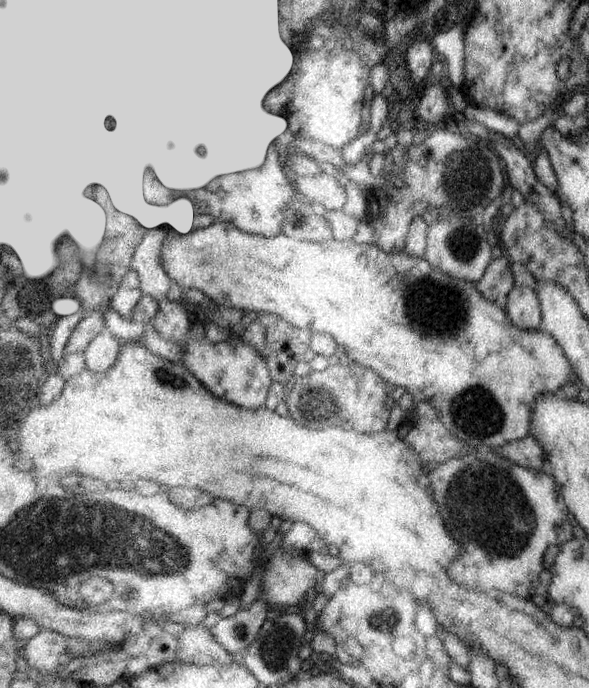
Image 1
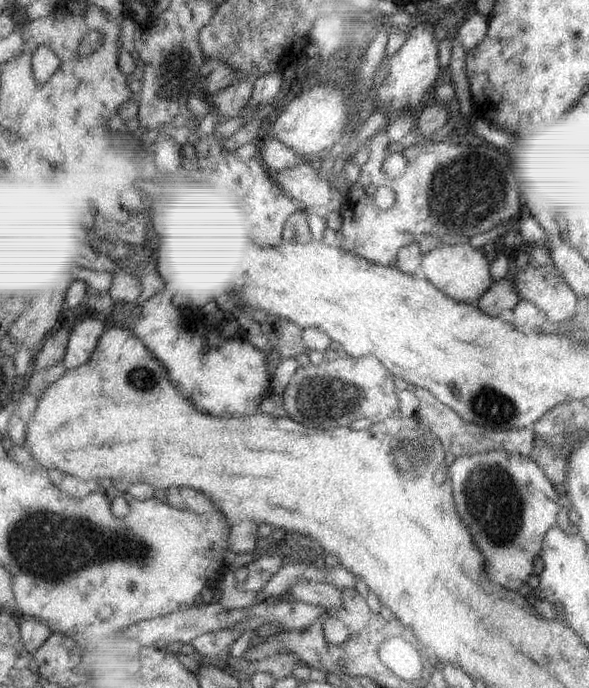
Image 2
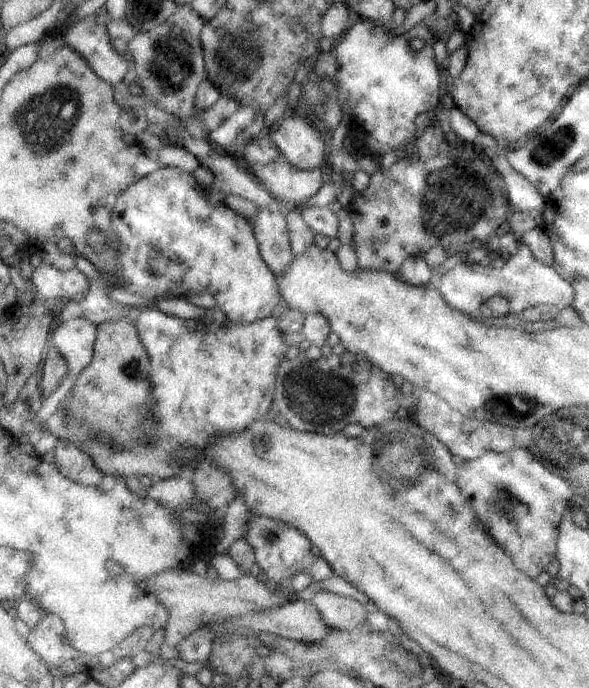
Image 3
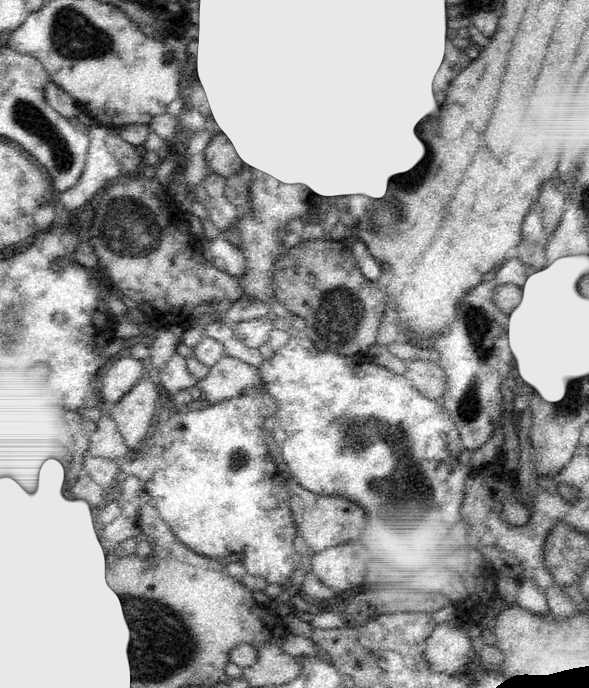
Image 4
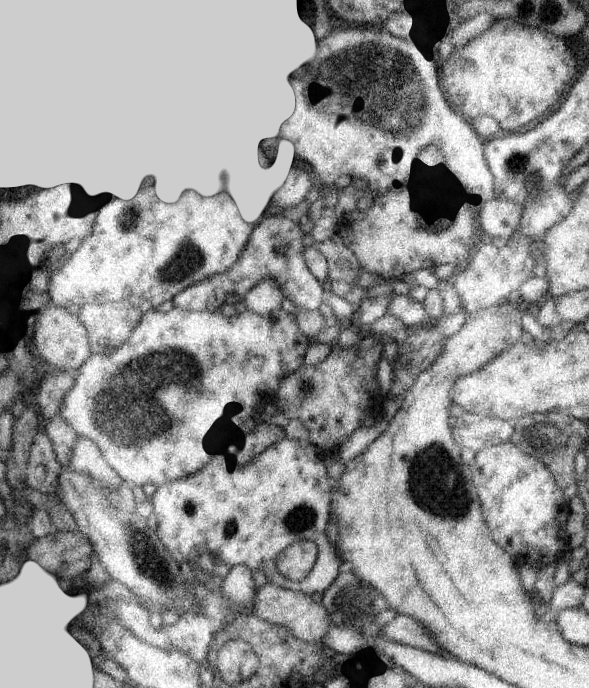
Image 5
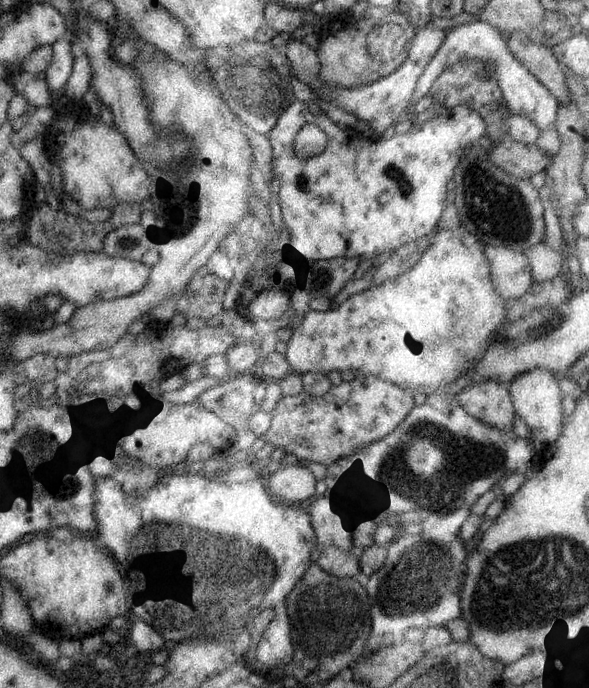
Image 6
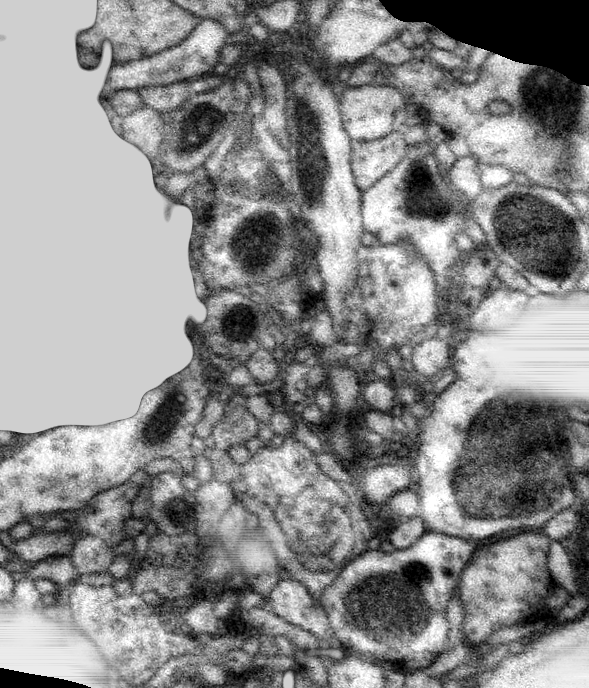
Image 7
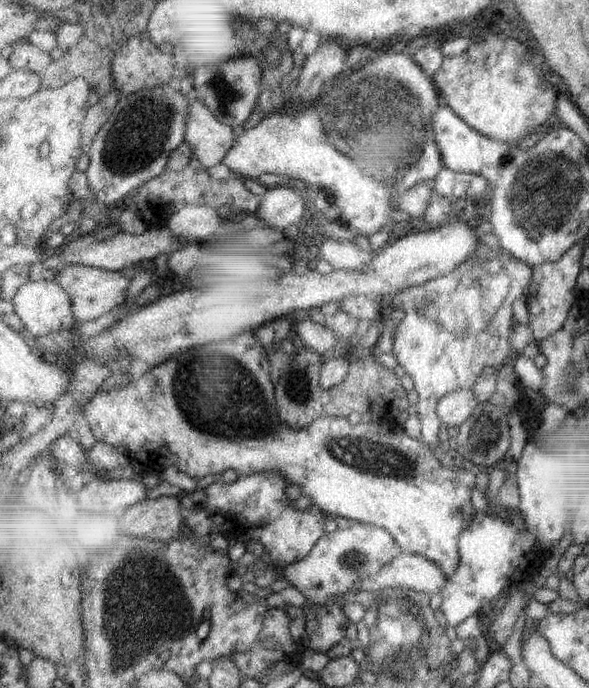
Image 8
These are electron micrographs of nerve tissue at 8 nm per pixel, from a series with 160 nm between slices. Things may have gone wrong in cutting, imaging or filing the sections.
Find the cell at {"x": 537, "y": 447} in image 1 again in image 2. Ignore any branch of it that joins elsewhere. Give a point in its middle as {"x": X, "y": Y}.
{"x": 459, "y": 437}

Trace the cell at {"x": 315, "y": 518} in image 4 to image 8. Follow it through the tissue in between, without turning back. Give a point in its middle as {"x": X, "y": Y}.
{"x": 94, "y": 291}

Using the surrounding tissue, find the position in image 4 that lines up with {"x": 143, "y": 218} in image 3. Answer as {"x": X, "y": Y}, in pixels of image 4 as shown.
{"x": 204, "y": 519}

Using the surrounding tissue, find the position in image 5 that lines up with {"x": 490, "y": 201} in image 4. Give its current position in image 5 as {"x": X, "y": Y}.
{"x": 392, "y": 566}

